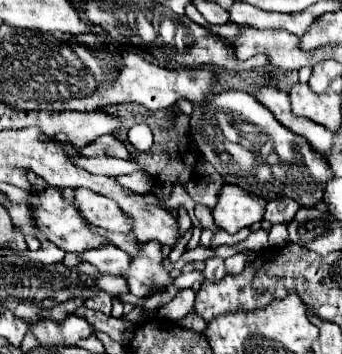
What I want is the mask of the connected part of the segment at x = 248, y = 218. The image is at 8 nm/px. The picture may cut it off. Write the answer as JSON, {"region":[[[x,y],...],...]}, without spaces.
{"region":[[[225,183],[219,189],[217,205],[213,207],[215,223],[227,233],[237,233],[243,227],[251,227],[261,221],[265,213],[265,199],[249,193],[237,185]]]}

